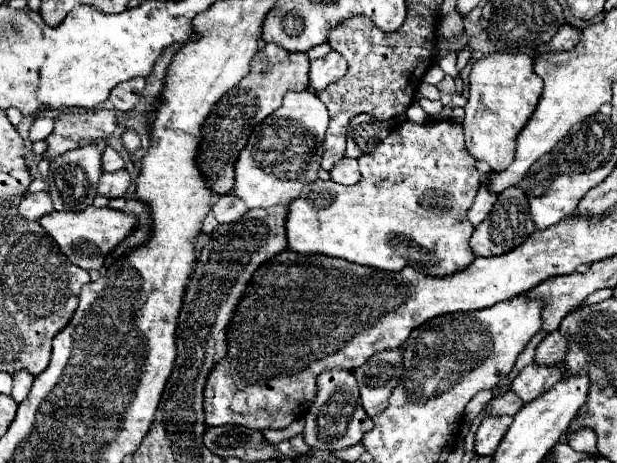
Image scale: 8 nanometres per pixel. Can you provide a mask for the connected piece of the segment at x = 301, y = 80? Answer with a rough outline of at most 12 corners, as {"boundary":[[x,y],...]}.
{"boundary":[[278,45],[210,113],[200,169],[214,195],[254,125],[308,87],[308,55]]}

